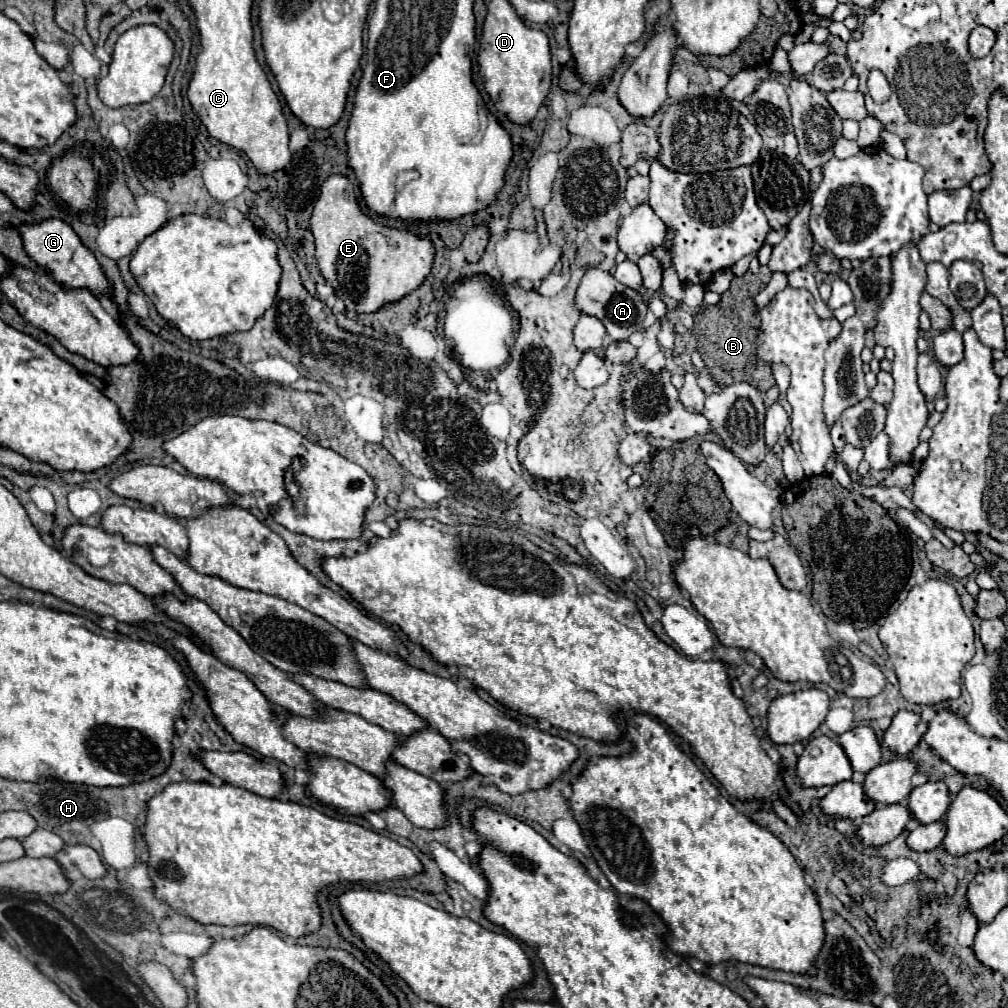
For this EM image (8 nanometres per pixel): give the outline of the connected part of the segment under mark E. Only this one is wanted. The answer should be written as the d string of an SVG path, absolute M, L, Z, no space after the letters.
M333 174L323 182L321 196L313 208L311 230L321 274L335 288L347 310L377 312L385 302L397 302L415 290L431 272L433 242L427 236L371 220L359 208L355 186L347 176Z

